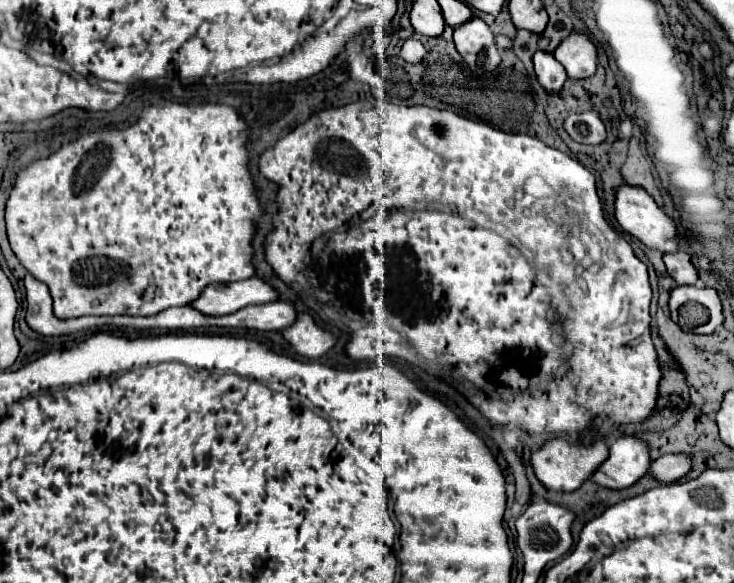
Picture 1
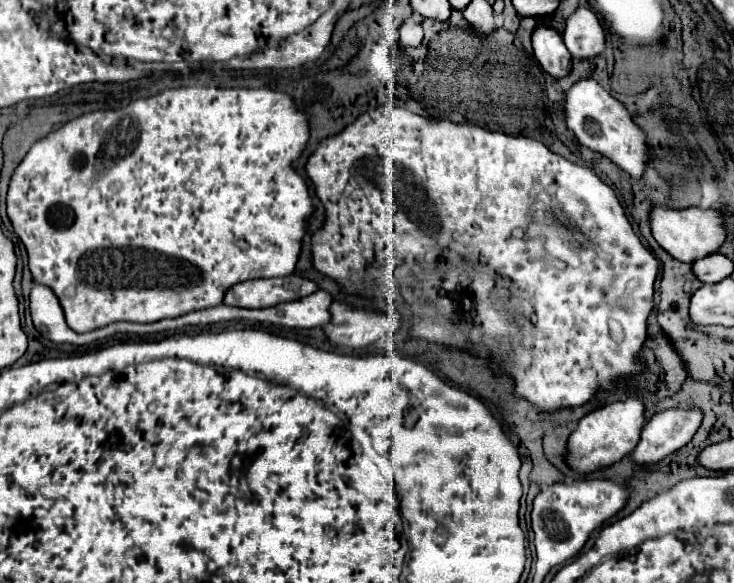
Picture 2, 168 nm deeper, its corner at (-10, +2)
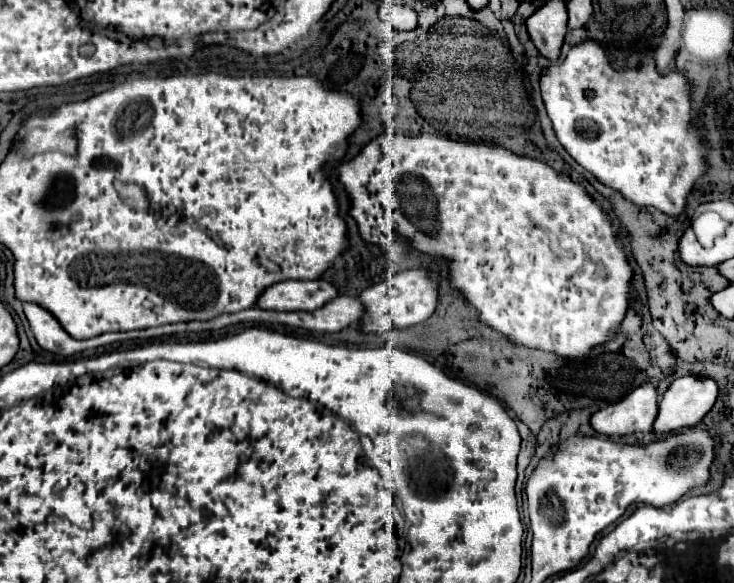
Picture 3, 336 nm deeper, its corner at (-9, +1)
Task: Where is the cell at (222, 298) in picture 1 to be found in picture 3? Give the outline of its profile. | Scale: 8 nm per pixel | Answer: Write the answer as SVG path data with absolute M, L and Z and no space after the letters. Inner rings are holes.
M323 279L279 281L259 295L255 307L271 311L313 311L333 297L337 297L337 289Z

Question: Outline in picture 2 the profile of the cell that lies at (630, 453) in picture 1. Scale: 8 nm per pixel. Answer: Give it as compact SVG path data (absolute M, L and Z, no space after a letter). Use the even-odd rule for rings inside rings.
M678 406L654 414L650 422L644 426L642 438L632 452L634 462L652 464L680 450L692 440L692 436L700 428L702 418L704 412L698 406L692 408Z

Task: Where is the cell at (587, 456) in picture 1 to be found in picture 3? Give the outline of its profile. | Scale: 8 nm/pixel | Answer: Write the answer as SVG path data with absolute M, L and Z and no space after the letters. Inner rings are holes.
M645 383L633 389L627 399L607 405L591 415L591 427L599 435L625 437L633 433L649 433L657 415L655 387Z

